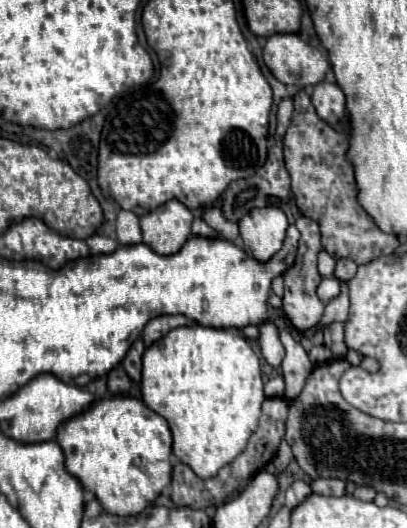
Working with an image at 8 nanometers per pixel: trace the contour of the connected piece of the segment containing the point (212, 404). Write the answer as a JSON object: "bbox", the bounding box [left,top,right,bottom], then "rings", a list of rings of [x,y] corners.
{"bbox":[140,324,264,478],"rings":[[[198,324],[172,330],[166,338],[146,348],[142,356],[140,386],[144,404],[164,416],[170,426],[174,456],[188,464],[200,478],[212,478],[222,466],[230,464],[246,448],[248,438],[258,428],[260,406],[264,402],[260,362],[248,340],[236,330],[216,330]]]}

